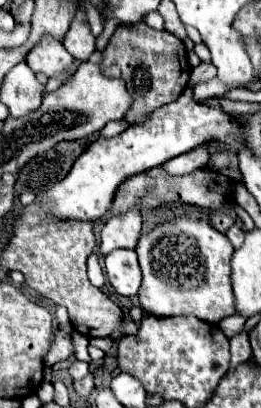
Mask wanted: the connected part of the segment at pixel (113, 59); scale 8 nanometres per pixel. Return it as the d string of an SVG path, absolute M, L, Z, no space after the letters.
M138 25L136 29L118 27L108 41L108 47L102 51L100 69L106 77L118 77L126 83L128 93L132 95L132 105L124 115L124 121L130 125L144 123L152 111L172 103L188 85L192 67L188 65L184 43L168 31L152 31L148 25Z

